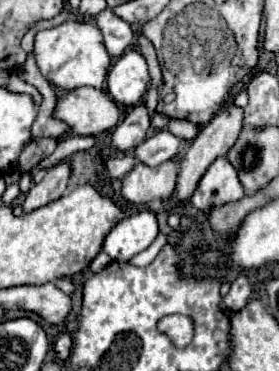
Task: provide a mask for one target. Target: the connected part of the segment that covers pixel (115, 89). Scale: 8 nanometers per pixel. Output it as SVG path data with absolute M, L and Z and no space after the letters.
M128 49L126 53L122 53L122 57L118 57L112 65L106 83L110 95L120 105L136 105L146 93L146 87L150 85L148 63L144 55L136 49Z

